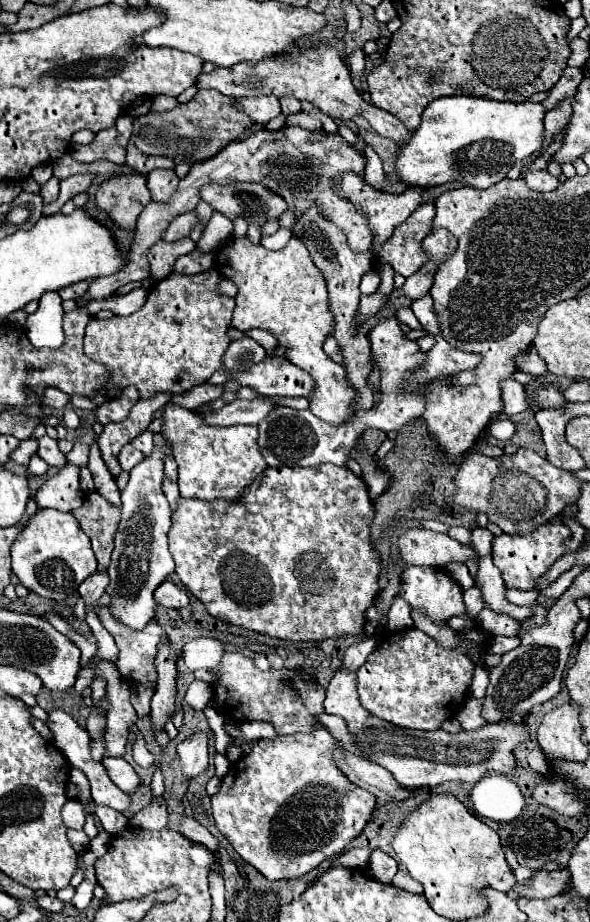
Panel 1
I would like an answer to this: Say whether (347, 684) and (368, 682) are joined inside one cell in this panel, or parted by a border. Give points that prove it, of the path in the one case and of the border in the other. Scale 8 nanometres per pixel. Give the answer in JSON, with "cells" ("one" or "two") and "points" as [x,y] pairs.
{"cells":"two","points":[[377,647],[367,657],[365,664],[359,667],[359,670],[356,672],[359,699],[361,705],[371,715],[400,727]]}

